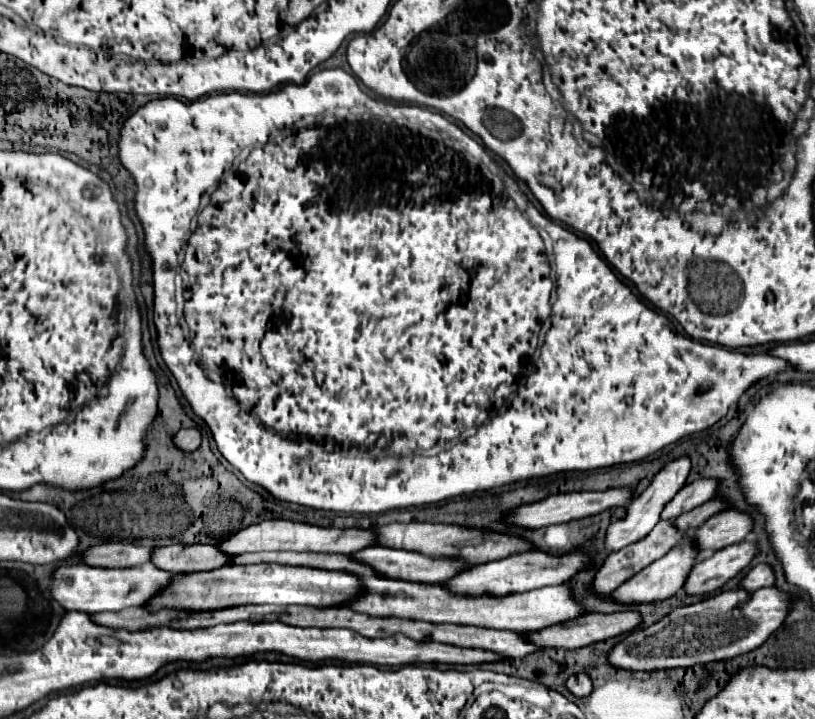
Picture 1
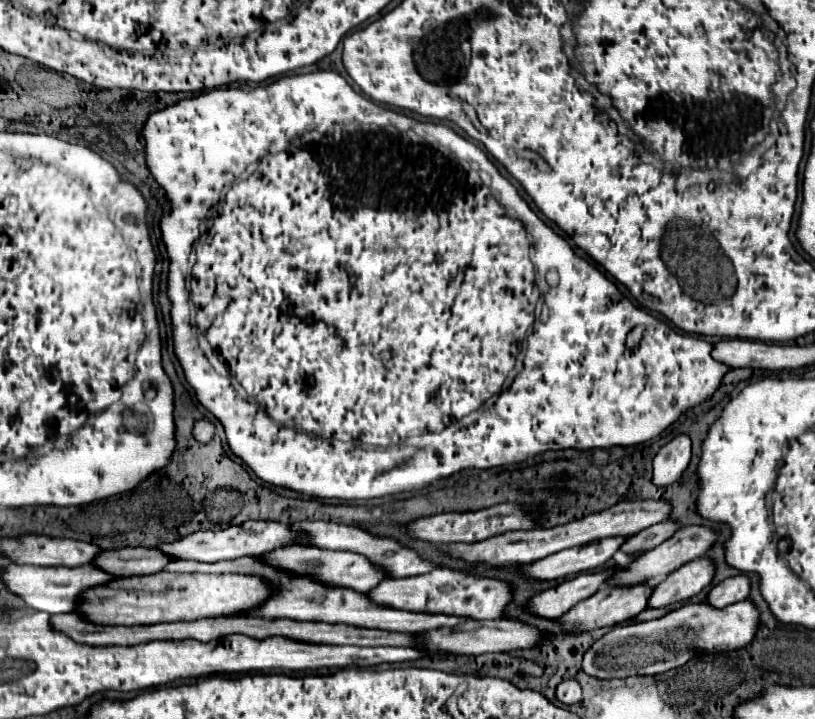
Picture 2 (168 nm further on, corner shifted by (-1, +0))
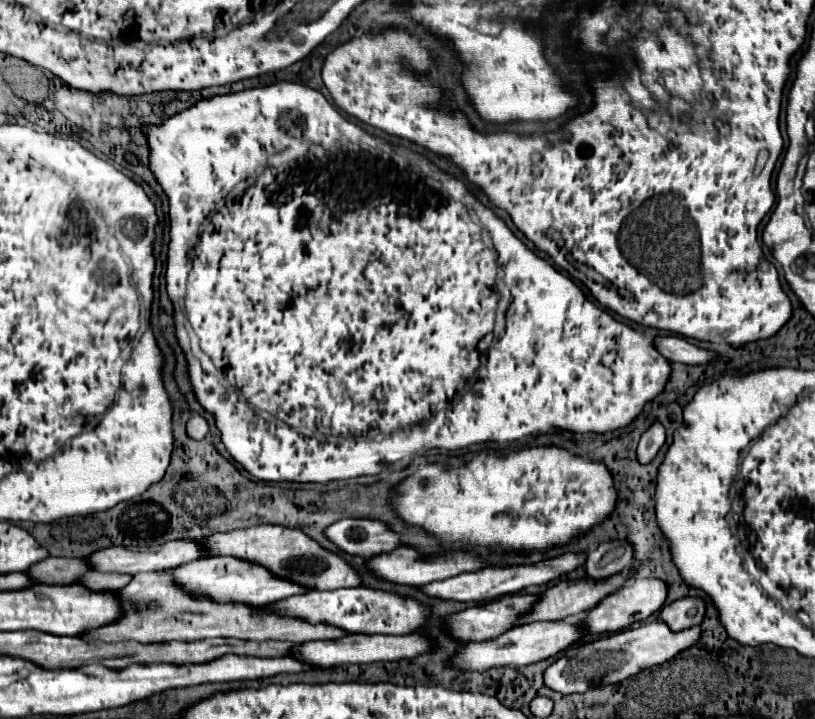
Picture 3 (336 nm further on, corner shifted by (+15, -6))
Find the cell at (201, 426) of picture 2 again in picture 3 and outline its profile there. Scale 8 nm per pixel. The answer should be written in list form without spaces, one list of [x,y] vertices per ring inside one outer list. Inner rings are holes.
[[[194,415],[190,421],[188,421],[188,435],[192,439],[204,439],[204,435],[208,433],[208,421],[200,415]]]

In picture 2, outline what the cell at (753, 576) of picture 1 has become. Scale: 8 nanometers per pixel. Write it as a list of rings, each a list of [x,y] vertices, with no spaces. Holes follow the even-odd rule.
[[[740,573],[736,577],[730,577],[730,579],[724,579],[722,583],[718,583],[710,593],[708,593],[708,603],[714,605],[714,607],[726,607],[730,603],[736,603],[736,601],[742,601],[750,595],[750,577]]]

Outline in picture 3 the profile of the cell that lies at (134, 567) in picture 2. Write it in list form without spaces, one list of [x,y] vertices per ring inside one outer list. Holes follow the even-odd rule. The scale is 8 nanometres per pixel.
[[[48,557],[42,563],[38,561],[28,569],[32,577],[36,577],[38,583],[46,585],[68,585],[74,583],[80,575],[84,575],[88,565],[82,559],[66,559],[66,557]]]

